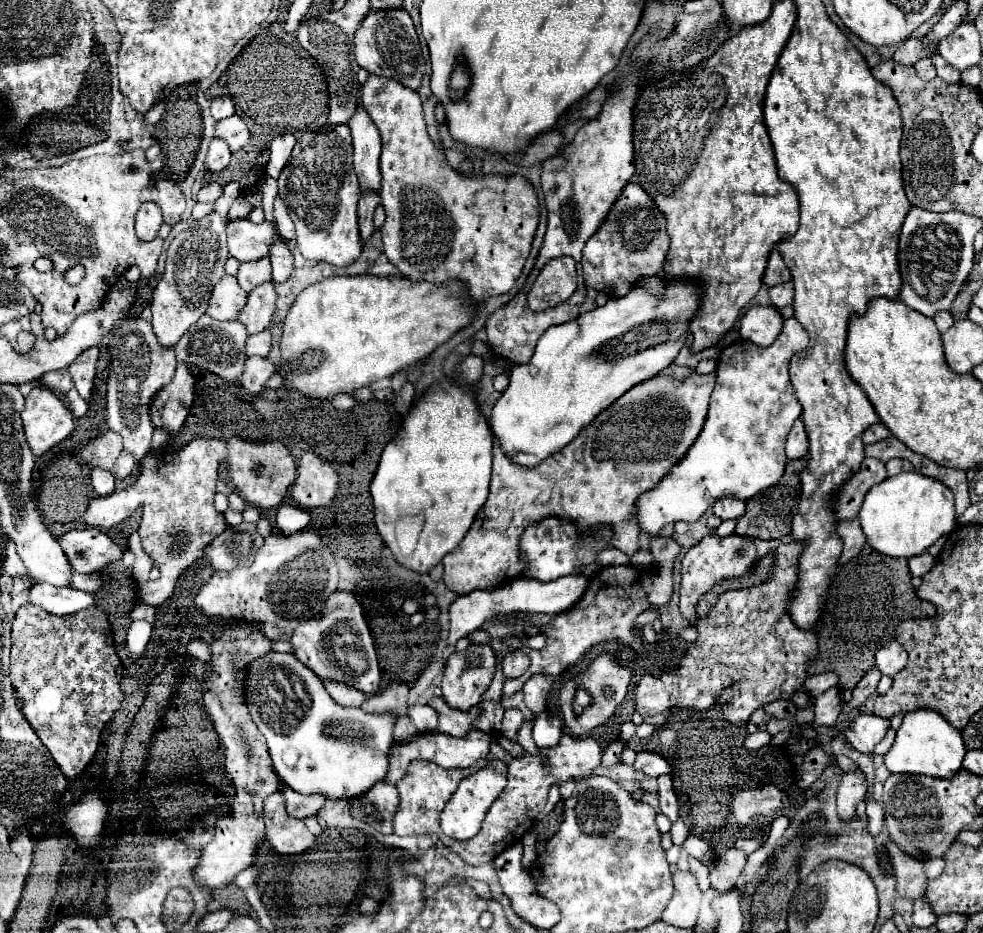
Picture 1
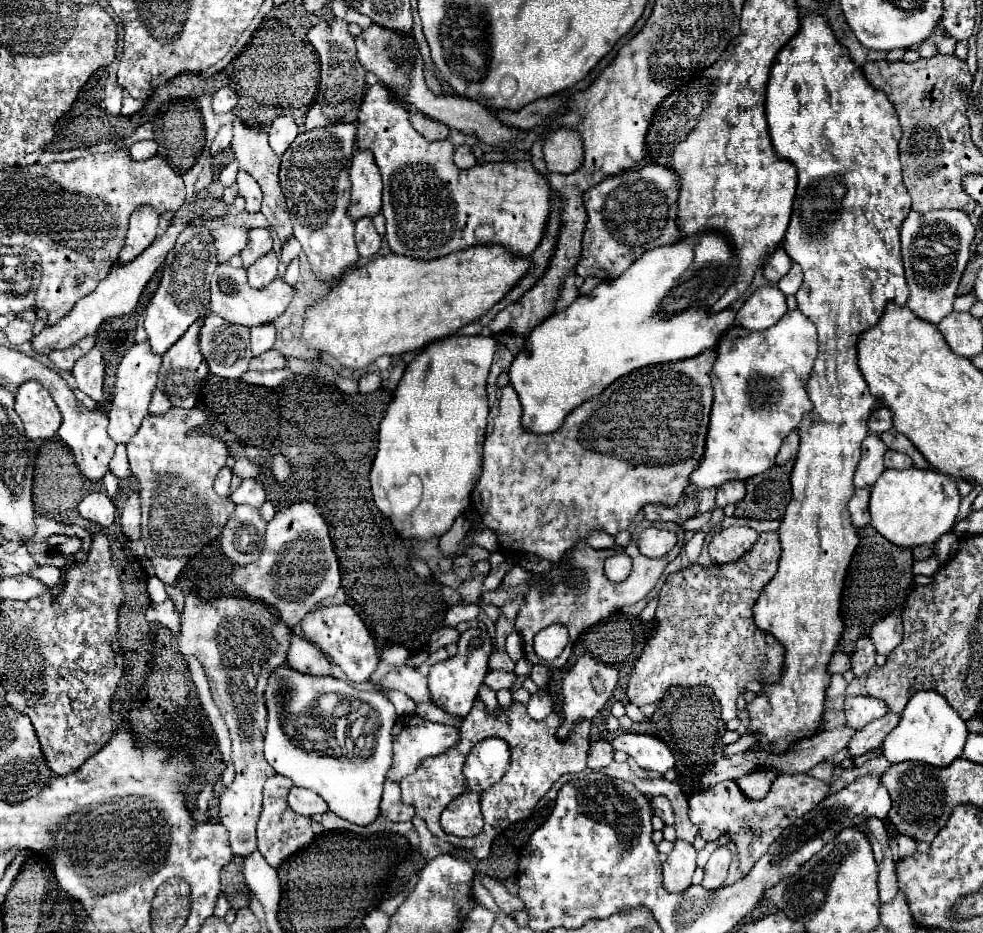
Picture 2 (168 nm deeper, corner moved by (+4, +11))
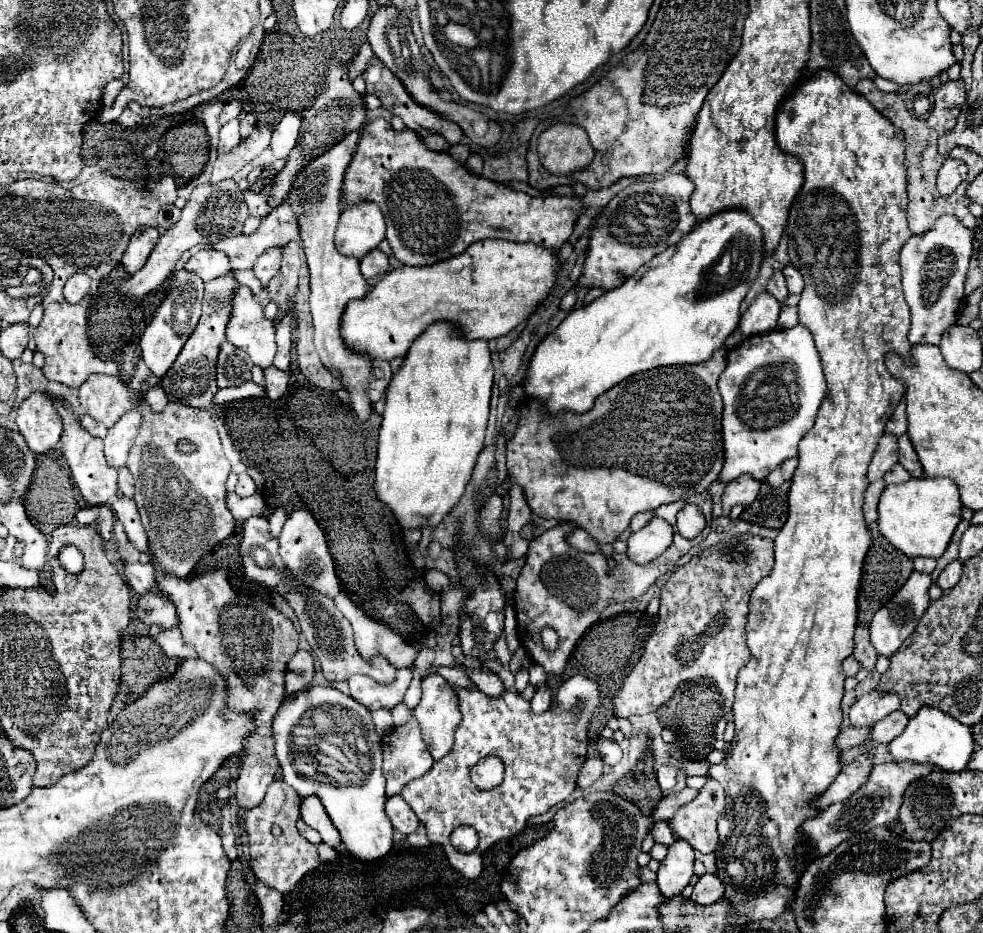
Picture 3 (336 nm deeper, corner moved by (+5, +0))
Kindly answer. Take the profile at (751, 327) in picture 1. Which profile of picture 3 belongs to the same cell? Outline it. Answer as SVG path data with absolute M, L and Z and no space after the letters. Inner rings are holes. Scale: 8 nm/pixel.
M762 293L760 297L756 297L756 301L744 311L740 319L742 335L750 337L750 335L760 335L770 329L776 329L780 307L782 305L770 293Z

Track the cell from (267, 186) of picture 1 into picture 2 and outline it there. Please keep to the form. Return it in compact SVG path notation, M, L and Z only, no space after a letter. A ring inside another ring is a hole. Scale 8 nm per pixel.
M221 264L215 270L210 282L211 311L219 314L229 324L239 324L245 328L255 328L255 326L275 322L285 312L291 298L293 298L293 288L289 284L285 284L283 280L275 278L269 286L265 286L265 290L256 290L248 286L245 269L233 268L233 266L225 266L225 264Z

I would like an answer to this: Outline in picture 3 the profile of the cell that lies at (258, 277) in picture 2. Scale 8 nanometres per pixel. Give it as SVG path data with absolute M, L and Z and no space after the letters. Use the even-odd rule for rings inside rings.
M280 247L270 249L270 251L266 251L266 253L256 261L256 265L252 267L252 271L254 271L254 275L260 279L262 287L266 287L266 285L270 283L270 279L280 271L280 257L282 257Z

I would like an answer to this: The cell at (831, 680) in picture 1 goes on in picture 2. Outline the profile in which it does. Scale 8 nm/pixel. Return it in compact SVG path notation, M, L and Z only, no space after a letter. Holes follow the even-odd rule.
M837 652L833 654L831 662L829 662L829 674L843 674L851 668L851 656L845 652Z

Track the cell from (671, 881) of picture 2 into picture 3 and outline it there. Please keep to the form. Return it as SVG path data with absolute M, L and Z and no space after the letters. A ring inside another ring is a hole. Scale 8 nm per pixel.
M674 841L658 869L658 887L666 899L682 893L694 875L694 849L686 841Z

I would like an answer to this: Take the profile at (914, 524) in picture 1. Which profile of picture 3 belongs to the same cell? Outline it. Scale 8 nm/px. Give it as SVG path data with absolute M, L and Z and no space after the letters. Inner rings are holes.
M908 479L906 483L886 485L878 503L878 529L882 537L900 549L910 559L934 557L938 559L950 543L950 537L960 523L962 501L958 487L950 479Z

